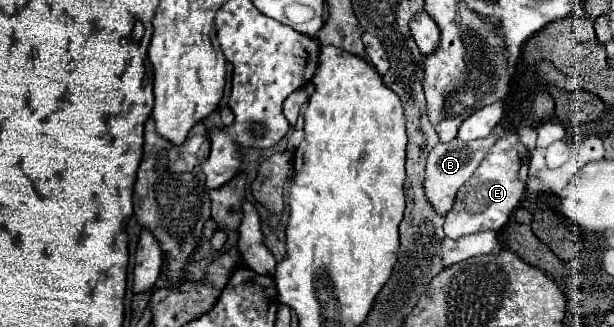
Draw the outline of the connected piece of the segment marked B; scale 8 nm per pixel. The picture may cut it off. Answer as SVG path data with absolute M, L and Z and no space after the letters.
M488 136L482 140L472 140L472 142L462 142L460 138L454 138L448 144L436 144L432 148L432 152L428 154L428 164L426 164L426 194L430 198L430 202L436 206L436 210L444 216L454 202L456 192L472 178L472 174L476 172L476 168L480 166L480 162L484 160L484 156L488 154L492 142L496 140L496 136Z

